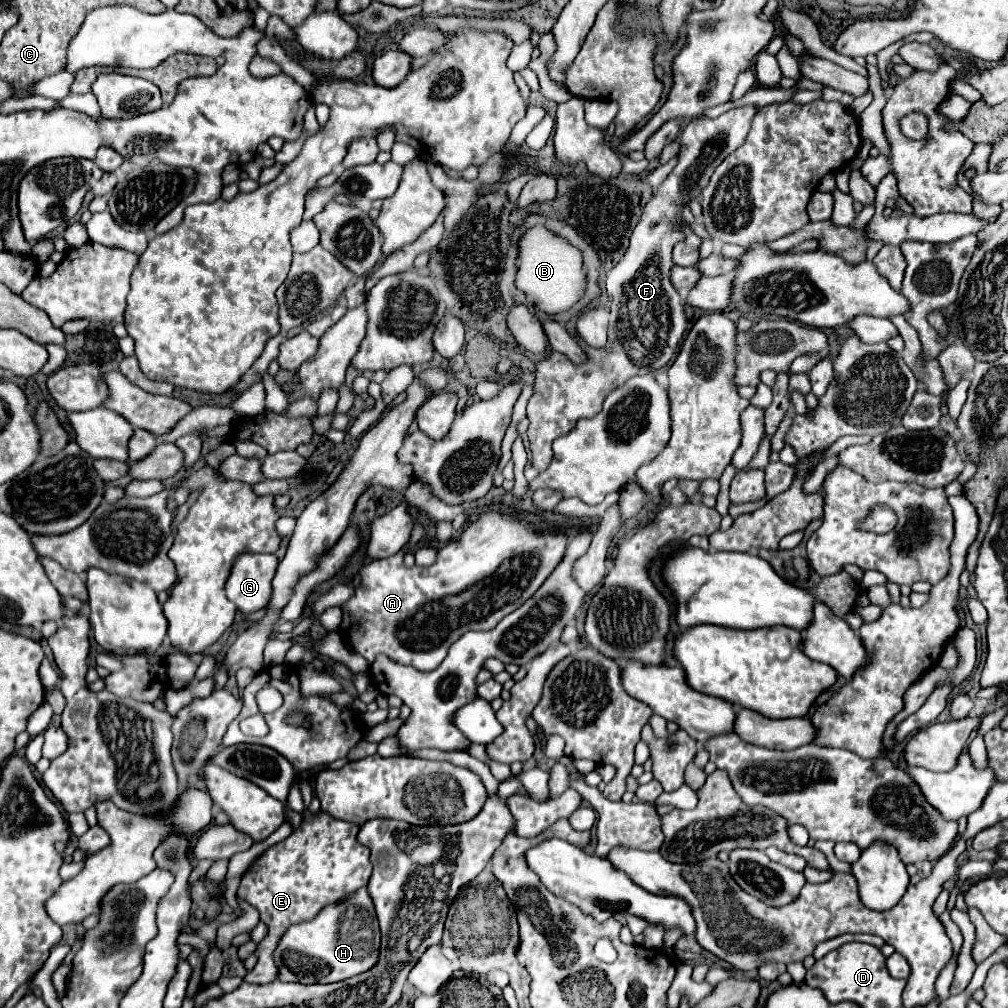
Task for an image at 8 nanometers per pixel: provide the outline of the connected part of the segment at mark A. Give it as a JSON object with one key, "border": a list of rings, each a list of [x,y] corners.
{"border":[[[487,511],[479,517],[481,519],[471,523],[455,541],[445,545],[443,563],[439,563],[439,579],[433,579],[431,567],[405,567],[405,546],[393,557],[369,561],[361,567],[361,587],[355,589],[355,595],[341,605],[343,621],[339,625],[339,635],[355,653],[363,655],[369,663],[373,663],[379,653],[385,653],[391,659],[419,671],[431,671],[445,659],[447,649],[459,639],[459,635],[465,631],[493,629],[505,615],[521,607],[561,563],[567,545],[565,535],[539,535],[531,525],[523,525],[503,511]]]}

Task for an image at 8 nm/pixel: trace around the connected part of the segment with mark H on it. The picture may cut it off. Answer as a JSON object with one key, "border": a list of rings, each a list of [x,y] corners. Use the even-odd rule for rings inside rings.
{"border":[[[367,887],[349,895],[349,899],[327,905],[313,921],[289,927],[283,935],[275,959],[281,967],[281,981],[299,983],[335,983],[361,975],[377,965],[379,959],[379,923],[369,899]],[[349,909],[349,921],[347,921]]]}

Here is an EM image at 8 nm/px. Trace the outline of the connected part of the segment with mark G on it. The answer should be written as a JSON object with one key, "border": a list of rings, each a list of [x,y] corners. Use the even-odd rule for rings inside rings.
{"border":[[[241,553],[235,559],[225,593],[241,613],[253,613],[269,603],[277,563],[277,557],[271,553]]]}

